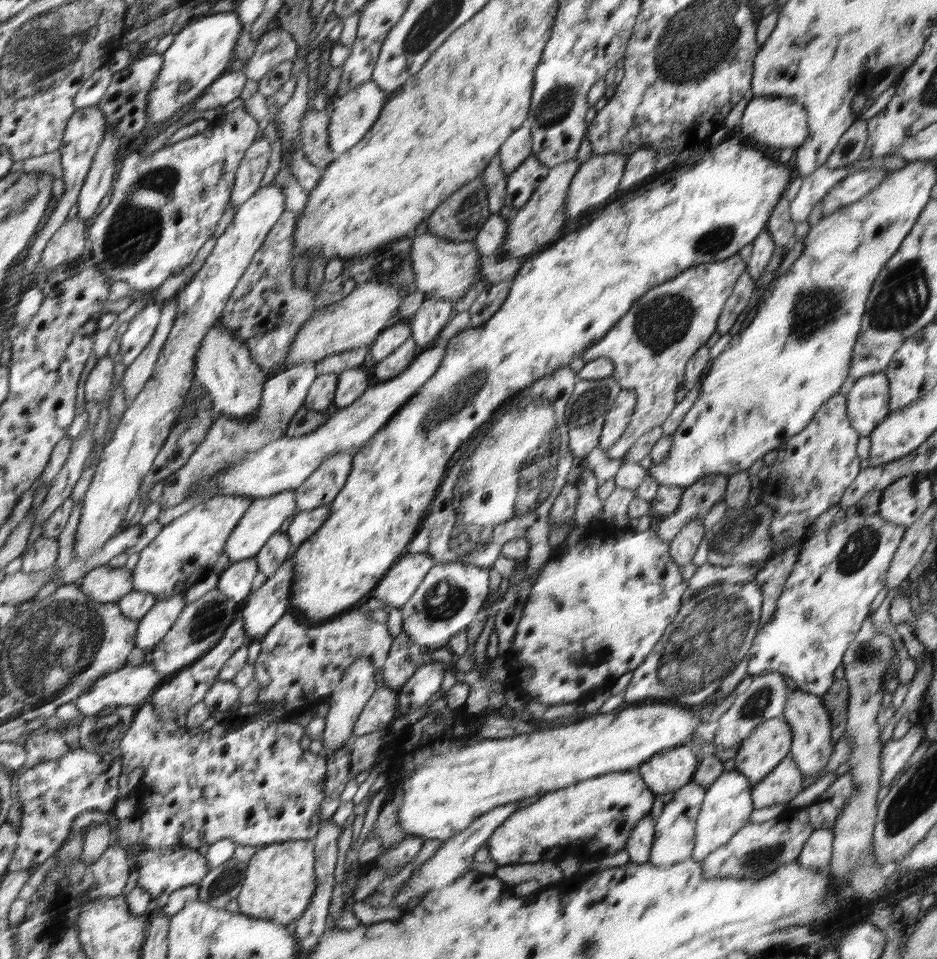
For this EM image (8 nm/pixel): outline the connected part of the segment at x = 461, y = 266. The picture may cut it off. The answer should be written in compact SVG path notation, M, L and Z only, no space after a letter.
M428 230L422 236L411 235L410 250L415 276L415 288L426 296L450 301L456 304L470 288L472 288L479 274L478 260L481 256L476 252L474 241L454 243L432 235Z

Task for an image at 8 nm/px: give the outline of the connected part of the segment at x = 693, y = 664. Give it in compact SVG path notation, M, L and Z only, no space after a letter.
M753 581L716 585L696 594L687 588L676 620L665 630L643 665L632 672L624 702L634 704L646 698L686 698L692 694L692 704L700 704L708 696L704 690L714 684L718 688L720 680L724 680L748 652L752 638L760 629L762 604L763 591Z

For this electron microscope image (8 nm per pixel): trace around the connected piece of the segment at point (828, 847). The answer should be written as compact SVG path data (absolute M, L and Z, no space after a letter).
M827 828L812 831L797 856L797 862L804 868L824 870L829 866L833 851L835 833Z

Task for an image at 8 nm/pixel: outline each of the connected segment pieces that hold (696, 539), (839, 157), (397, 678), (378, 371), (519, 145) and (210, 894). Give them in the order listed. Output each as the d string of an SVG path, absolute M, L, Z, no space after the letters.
M693 520L669 543L670 555L679 566L690 564L706 531L702 520Z
M859 119L847 130L826 162L830 170L849 166L861 158L865 142L869 137L867 120Z
M404 632L394 639L391 654L388 654L384 662L384 689L399 691L416 672L408 652L411 643Z
M410 337L390 357L386 357L376 365L373 374L374 383L384 383L385 381L390 381L392 378L398 377L415 360L415 357L416 341Z
M519 126L508 140L498 150L497 156L500 157L504 178L508 178L514 170L518 170L528 156L531 155L532 144L531 130L526 126Z
M236 858L226 861L222 866L211 869L211 873L201 882L199 898L217 909L225 909L232 900L239 900L245 876L245 862Z

